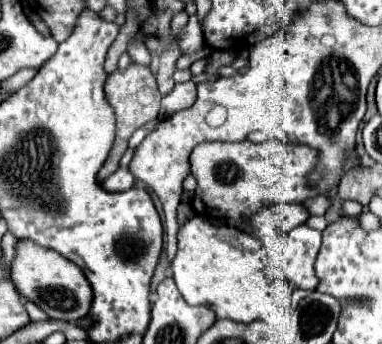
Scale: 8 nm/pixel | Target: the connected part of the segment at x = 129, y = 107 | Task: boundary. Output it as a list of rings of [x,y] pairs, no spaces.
[[[131,63],[127,69],[123,71],[115,71],[107,77],[107,83],[105,83],[105,93],[107,93],[107,99],[111,103],[111,107],[115,109],[115,115],[117,115],[117,135],[115,135],[115,143],[111,147],[111,153],[105,161],[105,165],[101,167],[97,179],[103,181],[107,179],[117,167],[119,167],[119,159],[123,157],[123,153],[127,151],[127,143],[129,143],[129,137],[133,135],[133,131],[137,131],[139,127],[143,127],[145,123],[157,119],[157,113],[159,113],[159,103],[161,103],[161,93],[157,89],[157,83],[155,83],[155,75],[151,73],[149,67],[145,65],[139,65],[139,63]]]

